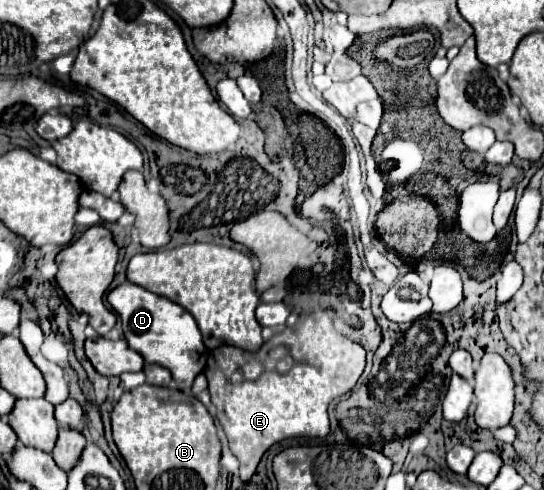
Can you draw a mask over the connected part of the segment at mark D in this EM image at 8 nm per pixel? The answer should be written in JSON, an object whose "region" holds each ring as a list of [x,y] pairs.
{"region":[[[124,282],[118,288],[110,290],[108,304],[122,320],[122,332],[128,346],[140,352],[144,360],[168,368],[176,382],[176,388],[182,392],[190,392],[194,378],[204,370],[208,360],[208,350],[202,342],[202,334],[192,314],[176,302],[132,282]]]}

